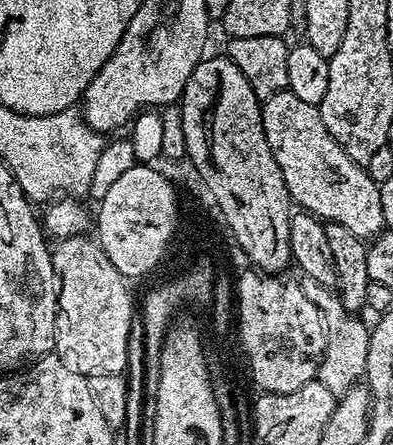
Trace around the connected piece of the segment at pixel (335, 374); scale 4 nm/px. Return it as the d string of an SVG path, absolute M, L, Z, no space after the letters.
M301 276L298 283L304 295L321 312L323 327L326 330L326 348L323 350L322 360L319 362L317 380L338 396L345 393L349 387L356 385L362 375L361 362L367 358L370 329L368 325L365 326L360 321L360 317L350 314L345 309L340 302L338 293L332 287L320 284L312 277L305 276Z

